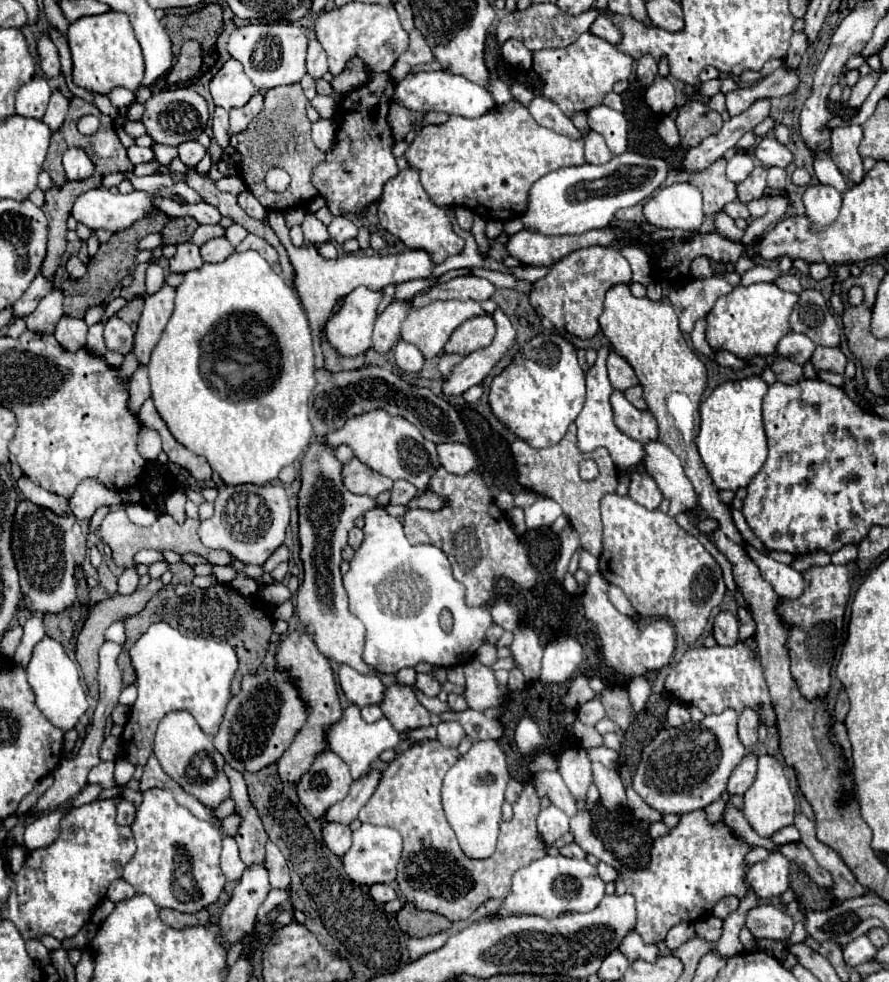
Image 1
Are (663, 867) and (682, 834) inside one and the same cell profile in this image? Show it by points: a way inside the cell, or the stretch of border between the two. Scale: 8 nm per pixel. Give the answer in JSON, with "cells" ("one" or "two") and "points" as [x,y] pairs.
{"cells":"one","points":[[668,845]]}

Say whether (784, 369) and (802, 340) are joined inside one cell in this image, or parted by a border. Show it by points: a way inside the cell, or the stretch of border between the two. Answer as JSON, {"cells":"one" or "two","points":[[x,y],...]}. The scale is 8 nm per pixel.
{"cells":"two","points":[[775,355],[789,358],[791,361],[797,362],[797,365],[803,366]]}

